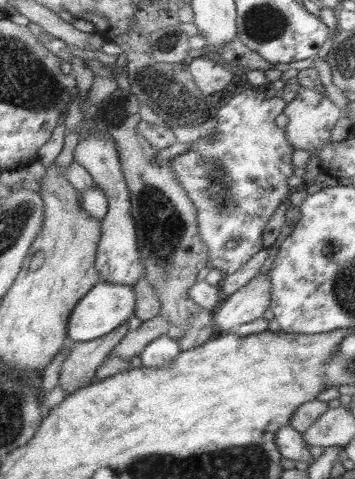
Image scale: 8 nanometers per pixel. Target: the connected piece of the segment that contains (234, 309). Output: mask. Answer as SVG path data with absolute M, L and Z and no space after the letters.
M256 274L244 287L226 297L213 312L217 334L231 333L245 323L250 323L266 313L271 304L271 275Z

